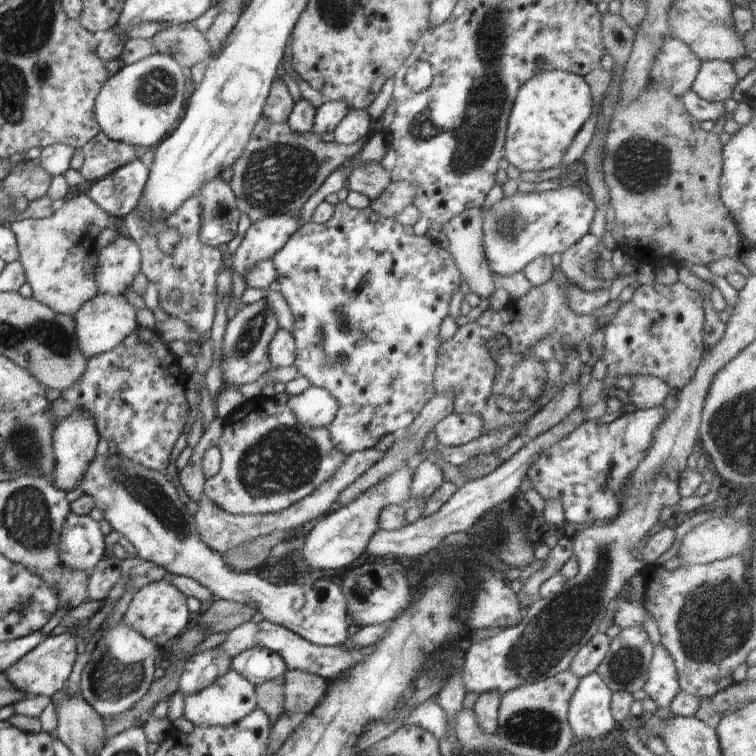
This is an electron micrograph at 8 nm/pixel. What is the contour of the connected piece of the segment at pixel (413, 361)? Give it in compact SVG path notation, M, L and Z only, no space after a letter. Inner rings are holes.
M344 201L334 205L334 216L328 222L315 224L308 221L300 226L280 248L280 252L274 254L272 260L276 266L276 281L280 284L279 292L284 296L294 316L291 334L296 344L296 360L293 366L298 368L300 376L308 378L312 387L324 388L332 392L332 396L336 396L338 400L338 414L329 427L330 438L335 448L350 455L375 447L380 439L388 434L398 434L408 429L422 408L435 396L434 374L439 358L438 350L442 344L439 334L443 329L443 320L449 316L451 297L462 284L454 258L446 250L441 250L441 244L429 236L409 236L396 219L383 218L370 208L352 208Z

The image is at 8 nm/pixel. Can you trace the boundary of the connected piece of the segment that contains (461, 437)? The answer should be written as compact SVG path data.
M451 413L436 424L433 432L442 446L466 446L482 435L482 418L478 414Z

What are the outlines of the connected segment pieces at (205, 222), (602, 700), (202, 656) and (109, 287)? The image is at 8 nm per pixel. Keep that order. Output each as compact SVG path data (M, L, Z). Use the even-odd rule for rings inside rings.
M220 176L206 182L198 195L201 206L199 238L202 244L218 248L236 236L241 216L228 183Z
M596 672L579 680L569 703L568 723L574 737L603 738L617 731L619 725L612 716L612 690Z
M212 648L193 654L184 664L184 672L178 682L178 690L184 698L202 692L206 686L214 684L220 676L231 669L231 658L224 652Z
M118 234L98 252L94 270L97 293L114 296L125 293L140 272L141 256L132 238Z

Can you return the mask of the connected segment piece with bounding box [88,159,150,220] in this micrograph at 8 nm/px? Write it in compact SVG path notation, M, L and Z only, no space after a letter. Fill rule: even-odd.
M140 159L134 160L131 164L122 166L109 176L98 180L88 190L88 196L108 214L124 220L137 208L144 186L148 182L148 174L150 166L146 166Z

